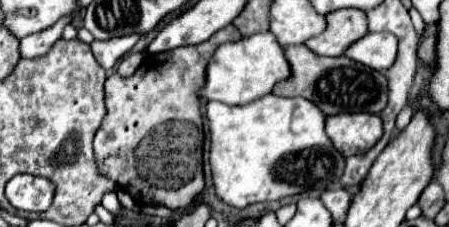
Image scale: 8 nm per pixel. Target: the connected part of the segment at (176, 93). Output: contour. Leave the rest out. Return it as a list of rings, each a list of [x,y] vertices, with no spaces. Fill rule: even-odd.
[[[234,25],[224,27],[224,31],[216,31],[208,41],[200,45],[176,47],[158,55],[148,55],[144,63],[130,75],[120,77],[112,73],[106,79],[106,117],[94,137],[94,155],[98,163],[100,175],[122,185],[124,191],[134,193],[140,205],[162,203],[170,209],[180,209],[192,203],[192,199],[204,189],[204,173],[202,173],[202,115],[200,115],[200,97],[196,89],[204,85],[206,65],[218,45],[226,41],[238,41],[242,35]]]

